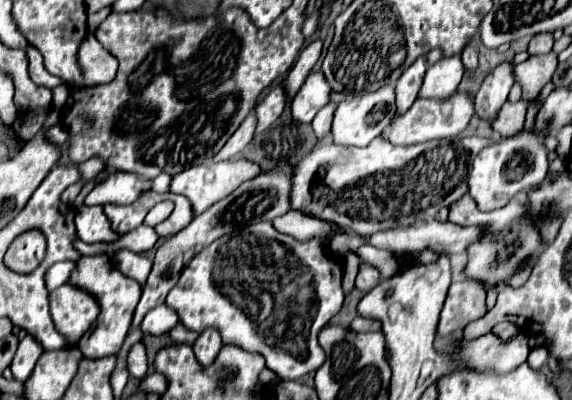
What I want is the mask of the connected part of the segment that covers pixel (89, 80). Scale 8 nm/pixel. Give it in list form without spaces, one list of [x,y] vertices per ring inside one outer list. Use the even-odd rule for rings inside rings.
[[[88,34],[88,38],[82,42],[78,56],[80,56],[78,62],[84,70],[84,82],[88,86],[106,84],[115,78],[118,61],[100,46],[100,42],[92,34]]]

